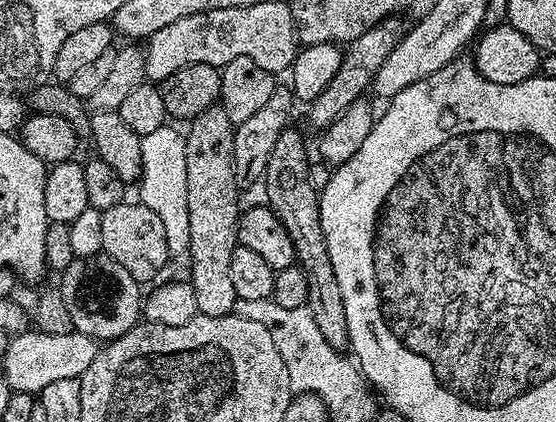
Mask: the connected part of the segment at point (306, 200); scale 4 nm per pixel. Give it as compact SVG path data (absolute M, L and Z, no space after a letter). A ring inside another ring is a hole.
M287 125L276 140L268 159L264 184L266 183L265 202L280 219L280 225L288 229L288 237L292 237L294 258L297 266L302 268L307 278L307 299L305 307L311 311L312 318L320 329L321 336L332 349L345 352L350 346L348 333L348 317L344 313L344 297L340 293L340 281L336 281L336 273L332 269L332 257L328 253L328 245L322 228L322 218L318 201L319 188L314 188L310 180L310 163L306 160L306 143L294 125Z

